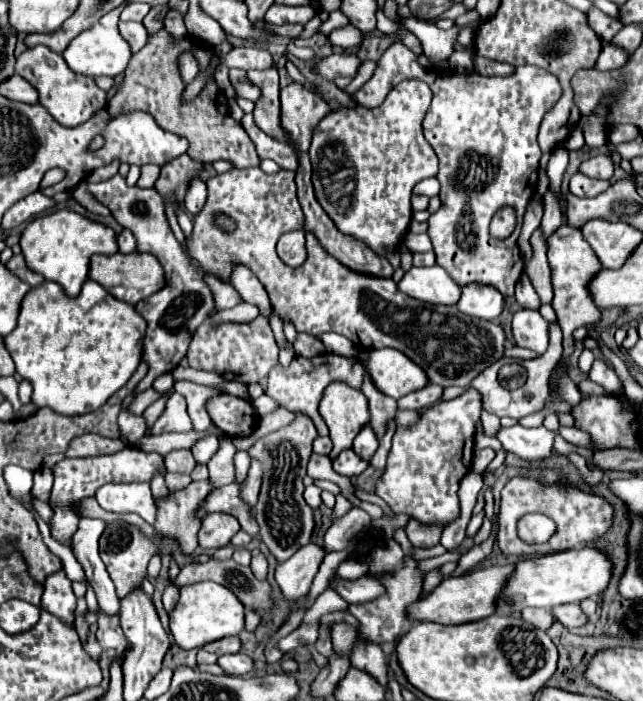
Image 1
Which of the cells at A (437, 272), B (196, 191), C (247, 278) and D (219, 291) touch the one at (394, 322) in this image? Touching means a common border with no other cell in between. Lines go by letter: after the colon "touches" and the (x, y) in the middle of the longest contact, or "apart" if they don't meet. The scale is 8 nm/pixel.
A: touches (422, 300)
B: touches (205, 200)
C: touches (257, 280)
D: touches (217, 278)

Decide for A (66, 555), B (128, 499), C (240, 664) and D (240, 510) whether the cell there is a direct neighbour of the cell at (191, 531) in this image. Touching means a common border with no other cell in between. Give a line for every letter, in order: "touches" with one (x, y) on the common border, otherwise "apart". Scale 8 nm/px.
A: apart
B: touches (156, 512)
C: apart
D: touches (201, 505)

